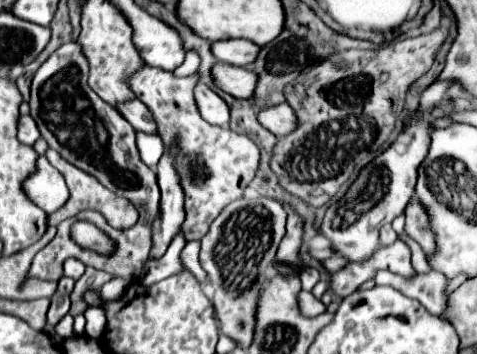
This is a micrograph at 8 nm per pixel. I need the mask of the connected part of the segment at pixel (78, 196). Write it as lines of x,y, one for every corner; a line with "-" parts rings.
52,149
46,151
46,159
64,175
64,181
66,181
68,191
70,191
70,197
68,197
66,205
62,205
62,209
54,211
54,213
48,217
48,221
46,221
48,225
58,225
60,221
64,221
64,219
68,219
68,217
74,217
76,213
80,213
80,211
84,211
84,209
94,209
94,211
102,213
104,219
106,219
112,227
116,227
116,229
132,227
132,225
138,221
138,211
136,211
136,207
134,207
128,199
122,199
122,197
114,195
114,193
108,191
106,187
102,187
92,175
86,175
84,171
78,171
74,165
66,163
66,159
62,159
62,157
60,157
56,151
52,151

